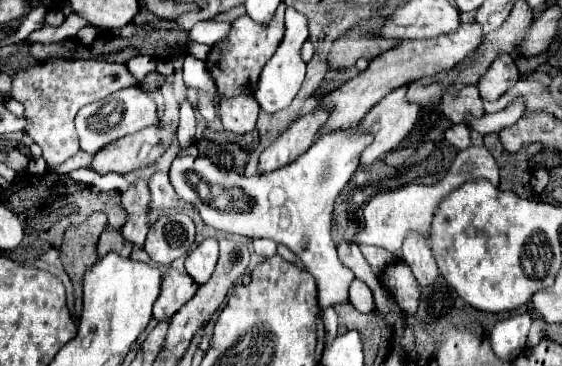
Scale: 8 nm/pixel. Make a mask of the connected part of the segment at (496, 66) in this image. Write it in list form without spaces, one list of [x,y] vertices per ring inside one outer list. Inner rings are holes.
[[[501,54],[501,58],[495,58],[493,64],[487,68],[487,72],[479,80],[477,88],[479,88],[481,98],[497,100],[517,80],[519,80],[519,72],[517,72],[513,56],[511,54]]]

